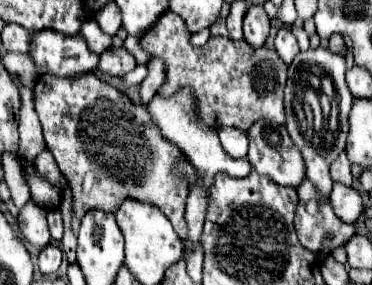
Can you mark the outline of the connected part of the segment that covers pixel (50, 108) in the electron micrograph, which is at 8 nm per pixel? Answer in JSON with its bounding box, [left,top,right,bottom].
[34,73,188,239]

